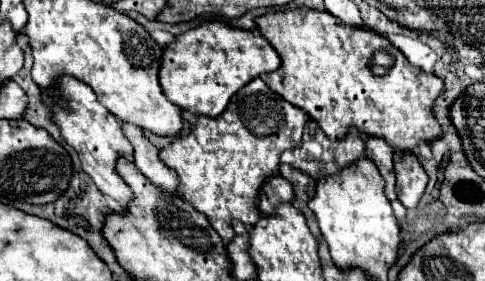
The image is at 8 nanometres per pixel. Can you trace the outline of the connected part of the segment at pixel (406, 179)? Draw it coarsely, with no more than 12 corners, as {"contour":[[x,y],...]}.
{"contour":[[395,154],[397,198],[417,208],[427,174],[415,154]]}

